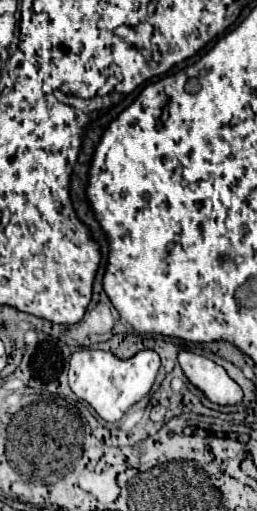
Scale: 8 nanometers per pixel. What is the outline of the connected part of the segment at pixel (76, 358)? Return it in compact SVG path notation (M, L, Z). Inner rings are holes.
M82 348L72 354L68 364L68 382L72 392L80 400L88 402L102 420L118 422L128 408L150 392L160 368L160 356L154 350L140 350L132 358L122 360L112 352Z

